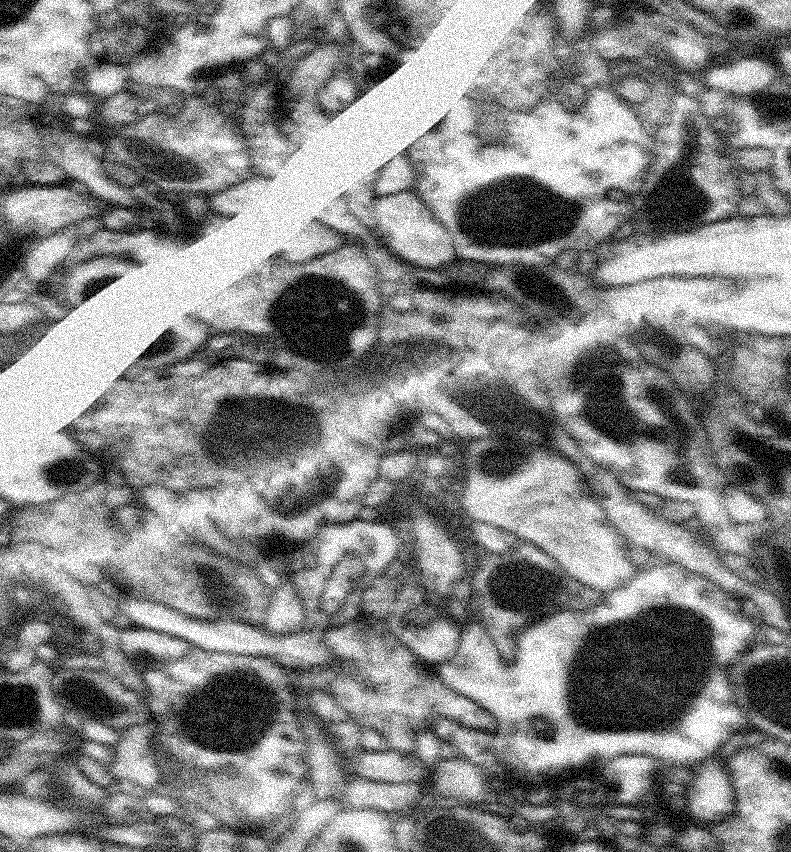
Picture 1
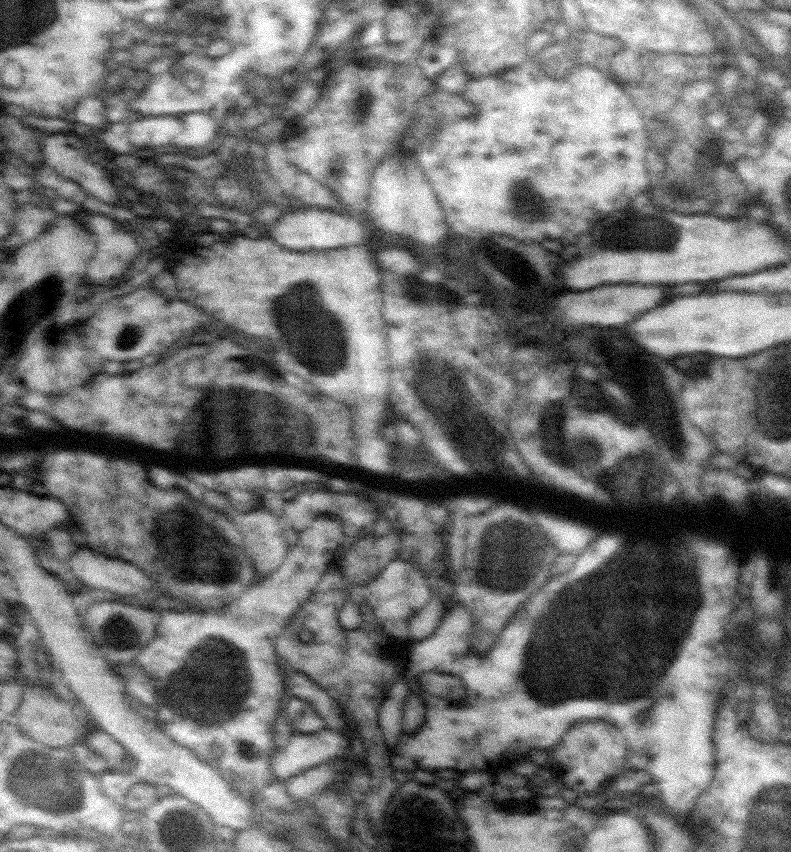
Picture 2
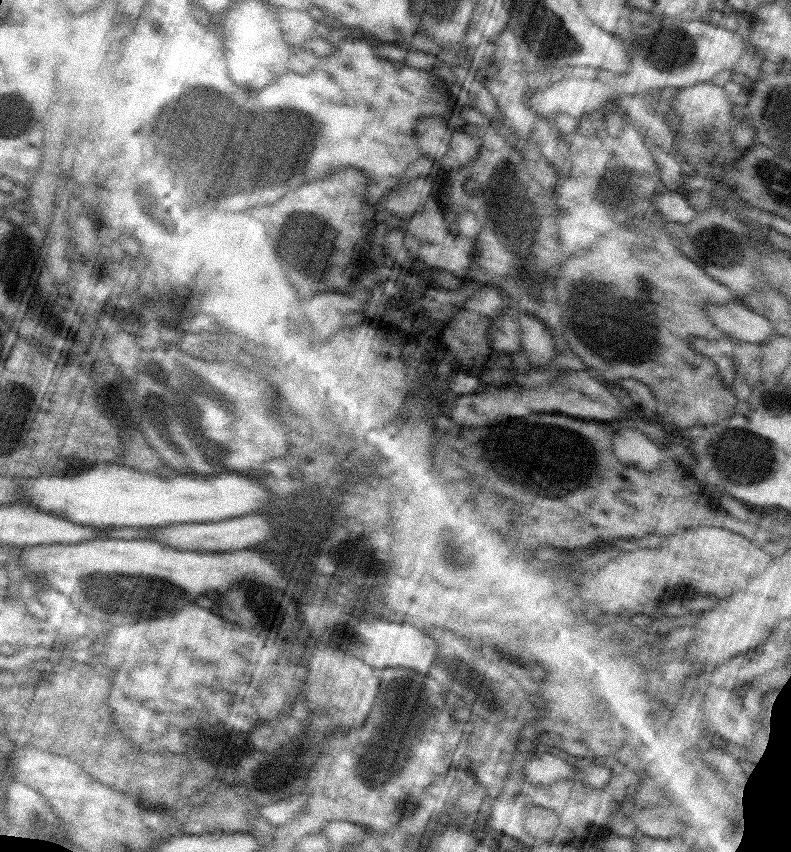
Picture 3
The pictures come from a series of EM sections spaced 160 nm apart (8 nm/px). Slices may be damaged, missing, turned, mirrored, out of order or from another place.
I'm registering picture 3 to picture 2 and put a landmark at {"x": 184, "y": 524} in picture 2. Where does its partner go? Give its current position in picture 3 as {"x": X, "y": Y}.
{"x": 622, "y": 338}

